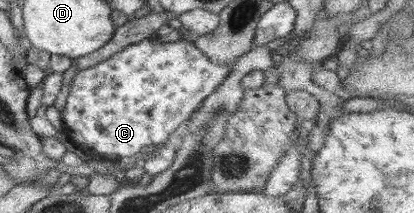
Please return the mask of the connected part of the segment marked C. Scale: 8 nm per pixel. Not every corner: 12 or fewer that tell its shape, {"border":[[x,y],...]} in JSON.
{"border":[[190,39],[75,73],[66,137],[119,163],[227,79]]}

